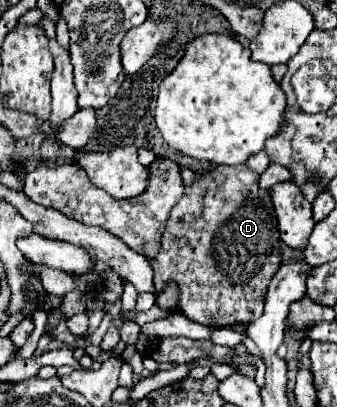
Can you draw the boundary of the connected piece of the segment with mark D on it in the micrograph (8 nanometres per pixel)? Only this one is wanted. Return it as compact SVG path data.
M216 166L214 170L194 174L196 180L184 186L184 196L172 208L162 228L162 248L152 262L156 290L162 290L168 280L178 282L180 312L188 320L210 328L254 322L264 310L268 280L272 280L280 264L280 232L270 192L258 186L260 176L248 166Z

